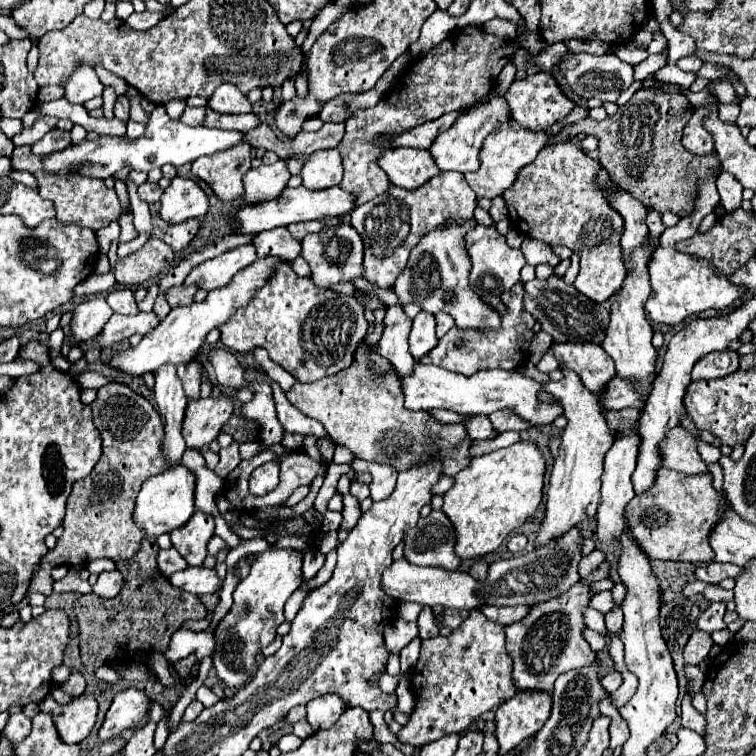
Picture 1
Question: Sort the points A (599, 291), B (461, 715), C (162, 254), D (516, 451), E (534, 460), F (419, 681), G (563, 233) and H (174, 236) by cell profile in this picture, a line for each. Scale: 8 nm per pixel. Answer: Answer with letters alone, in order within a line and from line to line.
A G
B F
C
D E
H

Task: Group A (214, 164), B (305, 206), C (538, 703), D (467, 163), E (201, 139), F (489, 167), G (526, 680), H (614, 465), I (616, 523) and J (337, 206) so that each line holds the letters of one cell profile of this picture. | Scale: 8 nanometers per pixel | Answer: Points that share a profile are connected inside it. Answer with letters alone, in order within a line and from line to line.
A
B J
C
D
E
F
G
H I

